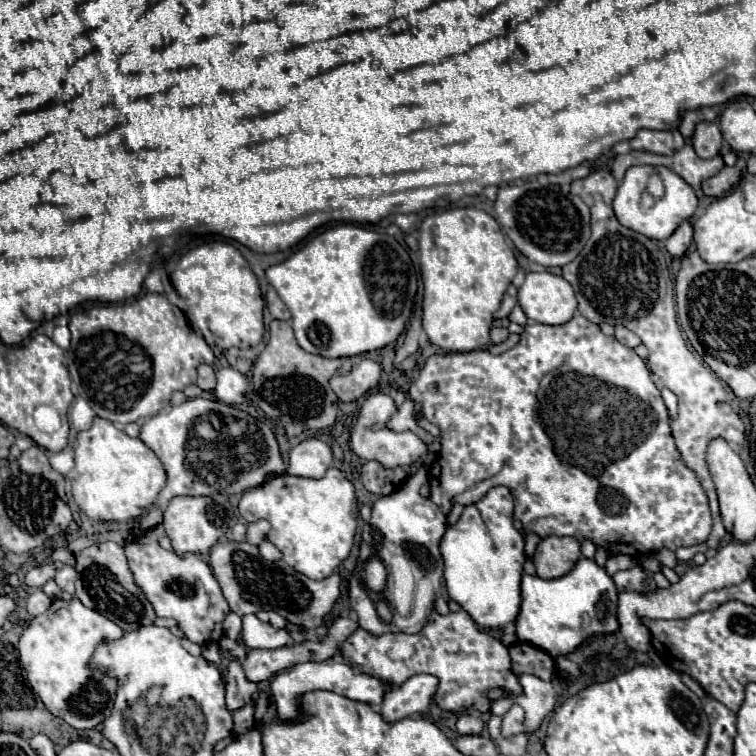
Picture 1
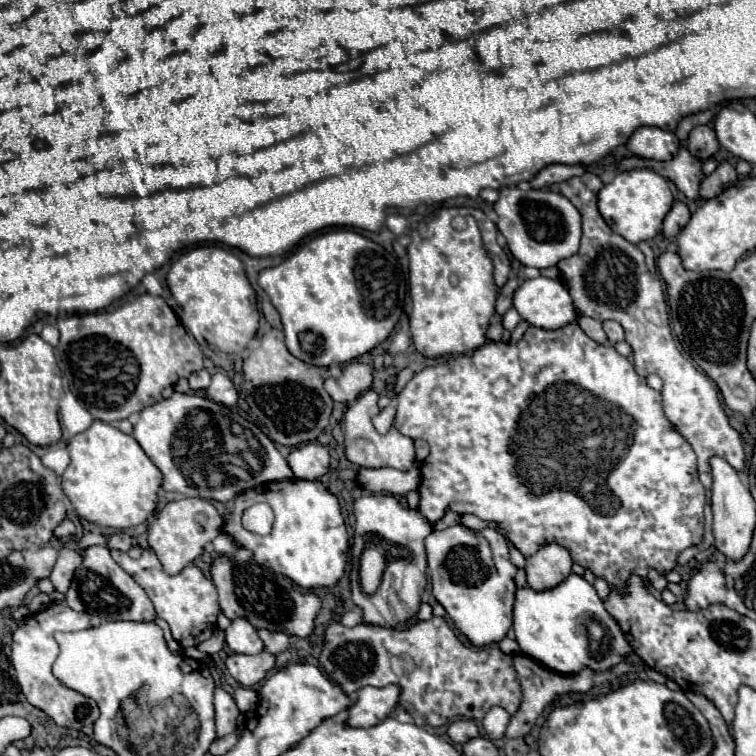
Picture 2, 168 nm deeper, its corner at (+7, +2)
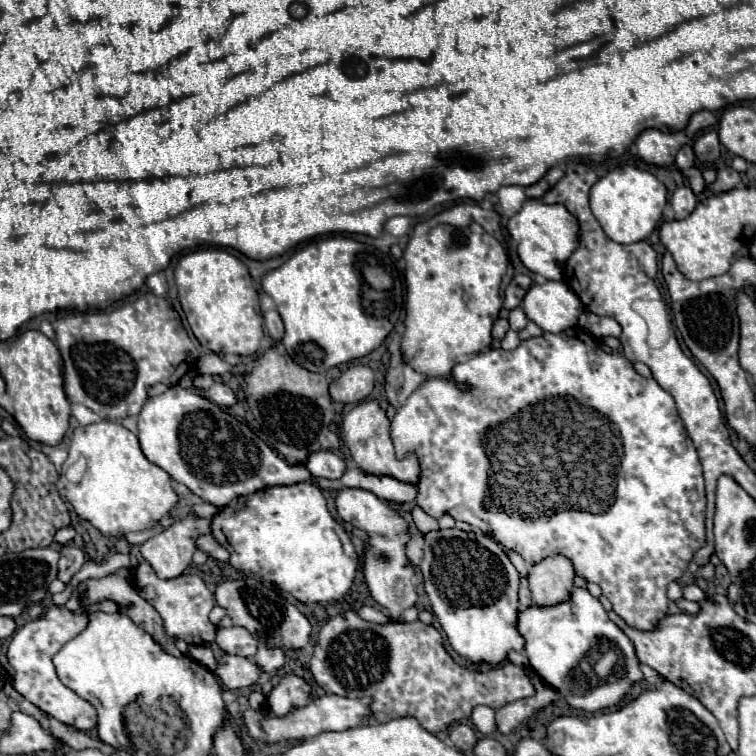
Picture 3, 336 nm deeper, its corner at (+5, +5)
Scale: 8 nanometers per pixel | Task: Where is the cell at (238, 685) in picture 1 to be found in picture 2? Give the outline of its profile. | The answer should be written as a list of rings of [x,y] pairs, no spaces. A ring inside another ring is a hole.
[[[223,687],[215,689],[215,723],[217,723],[217,735],[227,735],[235,729],[235,719],[239,715],[239,707],[235,705],[235,699],[229,691]]]

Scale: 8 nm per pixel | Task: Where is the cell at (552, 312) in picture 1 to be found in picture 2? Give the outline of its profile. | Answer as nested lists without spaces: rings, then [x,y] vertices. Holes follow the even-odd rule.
[[[547,277],[523,281],[513,295],[513,307],[525,321],[541,329],[559,329],[577,319],[567,287]]]

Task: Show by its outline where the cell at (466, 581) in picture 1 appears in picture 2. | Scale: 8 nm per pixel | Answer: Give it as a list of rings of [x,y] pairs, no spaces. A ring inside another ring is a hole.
[[[457,523],[443,531],[433,531],[425,539],[425,549],[433,595],[445,607],[455,627],[477,647],[499,643],[513,623],[511,613],[517,571],[517,567],[509,561],[509,545],[503,533],[495,529],[475,533]],[[503,581],[511,581],[513,585],[499,585]]]

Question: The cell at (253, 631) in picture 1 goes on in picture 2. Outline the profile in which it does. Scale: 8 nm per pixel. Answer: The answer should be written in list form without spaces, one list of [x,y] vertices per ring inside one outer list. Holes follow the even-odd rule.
[[[235,619],[229,625],[229,629],[225,631],[225,641],[233,653],[255,655],[265,649],[263,641],[257,635],[257,629],[251,627],[251,623],[247,623],[247,619]]]

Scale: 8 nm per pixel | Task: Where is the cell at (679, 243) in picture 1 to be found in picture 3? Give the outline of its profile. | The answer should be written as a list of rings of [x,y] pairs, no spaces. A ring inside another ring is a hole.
[[[689,186],[677,188],[677,190],[673,192],[673,196],[671,196],[671,206],[673,206],[673,210],[675,210],[675,218],[685,218],[685,216],[689,216],[689,214],[693,212],[695,204],[697,204],[697,198],[695,198],[695,194],[691,192]]]

